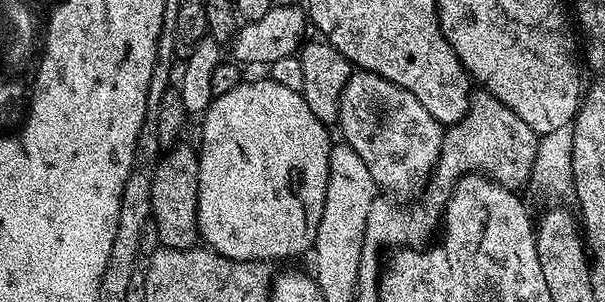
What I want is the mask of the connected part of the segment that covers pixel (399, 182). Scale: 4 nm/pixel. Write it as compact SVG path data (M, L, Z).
M351 71L340 94L336 124L342 127L341 139L356 150L379 189L390 194L410 192L429 180L438 161L444 128L408 90L371 72Z

